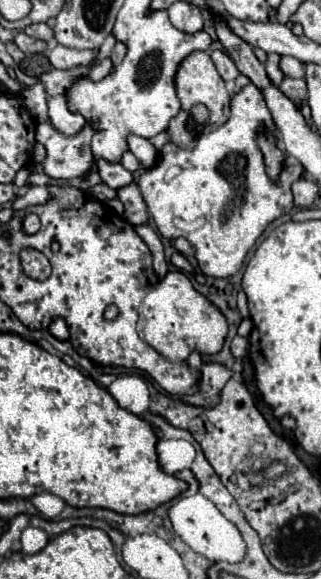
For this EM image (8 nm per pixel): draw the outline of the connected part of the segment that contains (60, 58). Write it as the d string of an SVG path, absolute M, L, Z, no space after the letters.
M56 46L48 52L48 60L58 70L72 70L78 66L92 66L98 50L72 50L66 46Z

